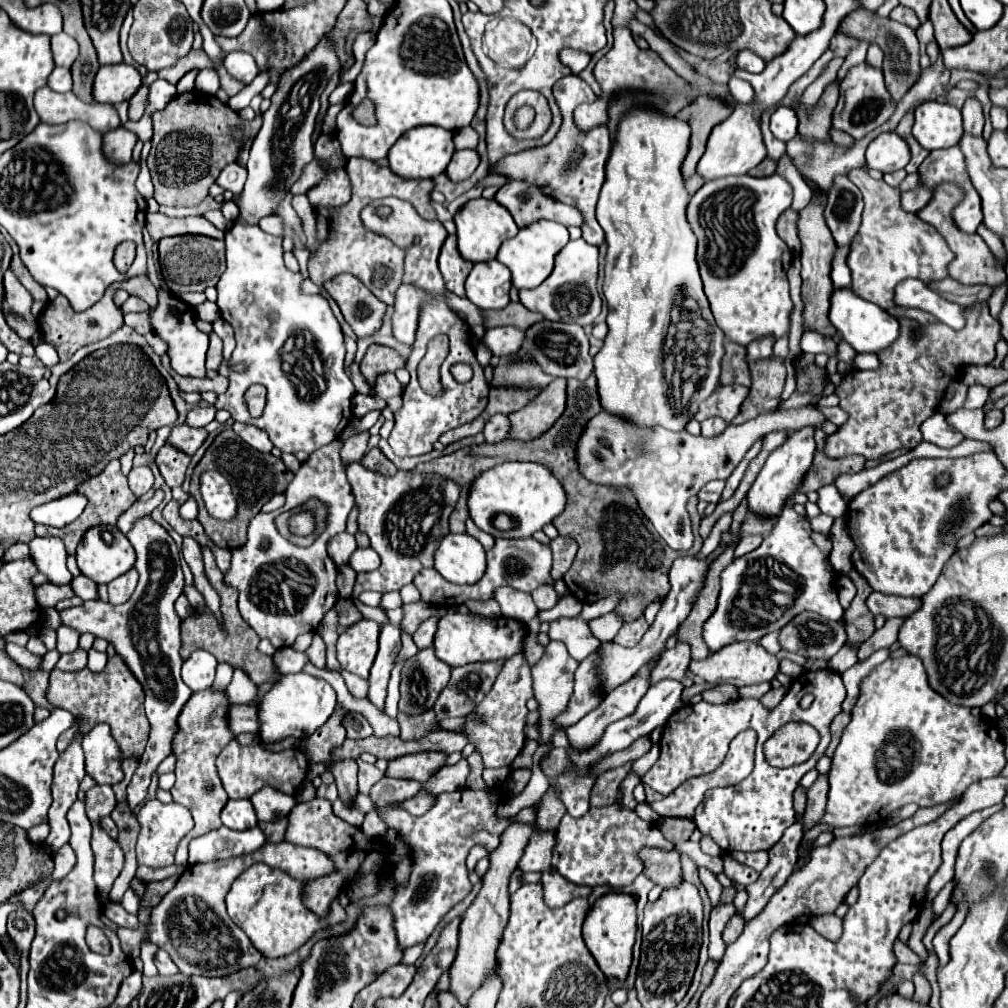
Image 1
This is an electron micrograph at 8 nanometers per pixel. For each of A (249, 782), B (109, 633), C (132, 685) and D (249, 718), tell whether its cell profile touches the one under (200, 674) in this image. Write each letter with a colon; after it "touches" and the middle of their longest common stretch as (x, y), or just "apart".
A: apart
B: touches (182, 678)
C: apart
D: apart

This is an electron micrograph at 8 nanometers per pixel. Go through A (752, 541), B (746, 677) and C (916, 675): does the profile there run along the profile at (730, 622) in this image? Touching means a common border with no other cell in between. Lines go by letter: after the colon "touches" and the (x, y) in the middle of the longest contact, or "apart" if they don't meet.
A: touches (751, 550)
B: touches (733, 642)
C: apart

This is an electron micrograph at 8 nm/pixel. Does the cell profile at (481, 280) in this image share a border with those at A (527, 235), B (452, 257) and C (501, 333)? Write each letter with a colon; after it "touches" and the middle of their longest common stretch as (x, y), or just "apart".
A: touches (507, 267)
B: touches (465, 280)
C: apart

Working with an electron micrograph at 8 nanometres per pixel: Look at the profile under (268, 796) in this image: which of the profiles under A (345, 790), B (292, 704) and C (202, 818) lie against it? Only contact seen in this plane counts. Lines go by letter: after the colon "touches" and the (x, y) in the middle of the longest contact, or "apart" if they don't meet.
A: apart
B: apart
C: apart

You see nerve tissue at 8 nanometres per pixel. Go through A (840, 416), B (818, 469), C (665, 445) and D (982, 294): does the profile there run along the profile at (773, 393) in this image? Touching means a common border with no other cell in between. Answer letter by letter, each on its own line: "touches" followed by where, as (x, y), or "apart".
A: apart
B: apart
C: touches (756, 416)
D: apart

